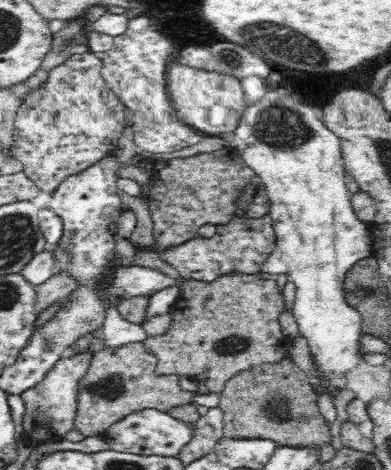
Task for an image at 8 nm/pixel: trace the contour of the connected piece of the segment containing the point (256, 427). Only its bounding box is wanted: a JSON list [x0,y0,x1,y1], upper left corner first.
[218,358,331,446]

